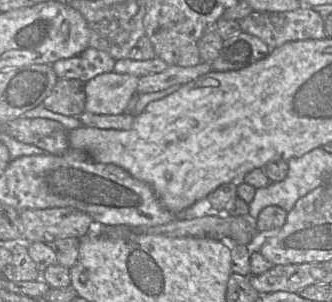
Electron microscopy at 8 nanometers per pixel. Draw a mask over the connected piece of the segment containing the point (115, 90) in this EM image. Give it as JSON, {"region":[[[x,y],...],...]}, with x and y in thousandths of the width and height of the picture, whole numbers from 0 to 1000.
{"region":[[[343,235],[256,272],[256,368],[295,381],[370,377],[392,328],[413,311],[419,255]]]}

